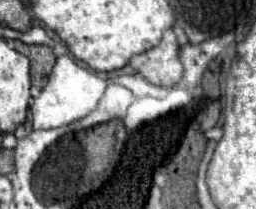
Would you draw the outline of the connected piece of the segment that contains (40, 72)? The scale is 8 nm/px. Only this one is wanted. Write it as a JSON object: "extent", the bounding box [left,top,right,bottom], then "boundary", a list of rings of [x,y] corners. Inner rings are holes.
{"extent":[16,41,56,89],"boundary":[[[16,41],[16,49],[22,51],[30,59],[30,77],[32,85],[42,89],[48,81],[48,75],[56,63],[56,55],[52,53],[52,47],[48,45],[26,45]]]}

